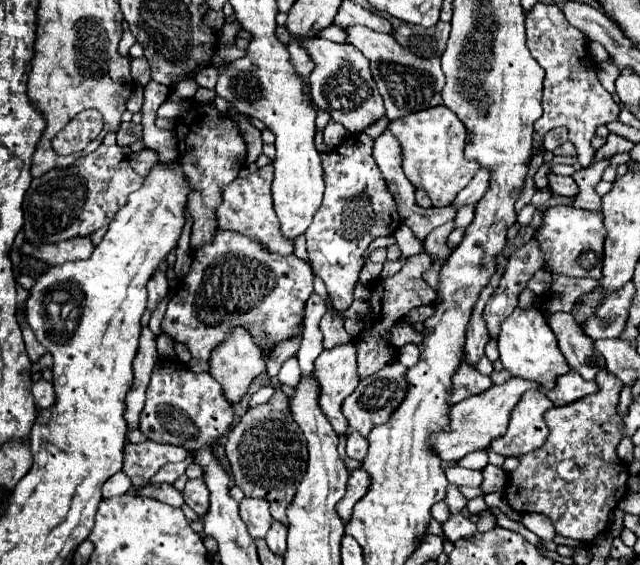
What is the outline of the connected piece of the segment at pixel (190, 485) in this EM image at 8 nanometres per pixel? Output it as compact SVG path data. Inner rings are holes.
M190 479L186 481L184 487L184 501L190 509L194 509L200 517L206 515L206 507L208 507L208 487L202 479Z

